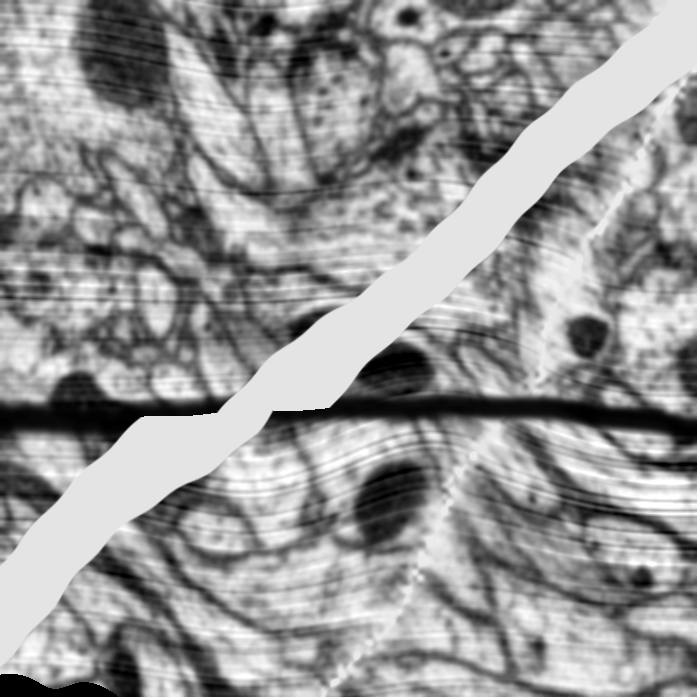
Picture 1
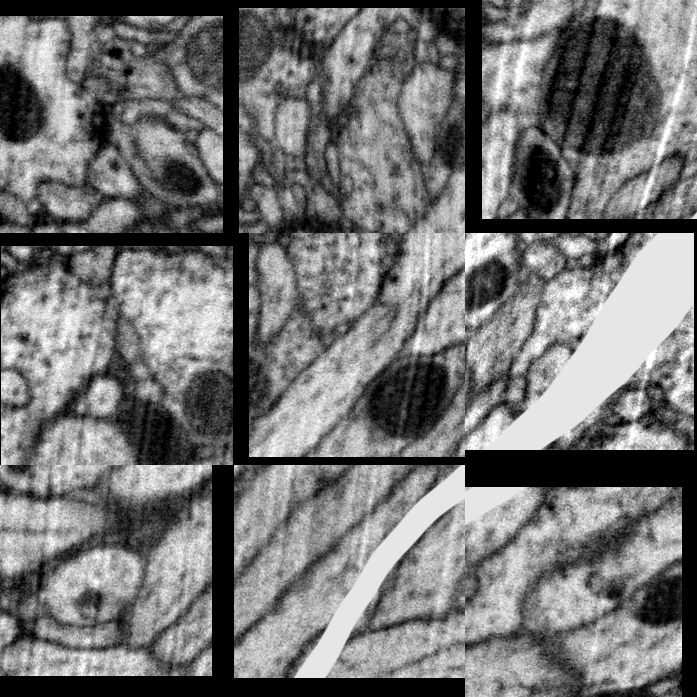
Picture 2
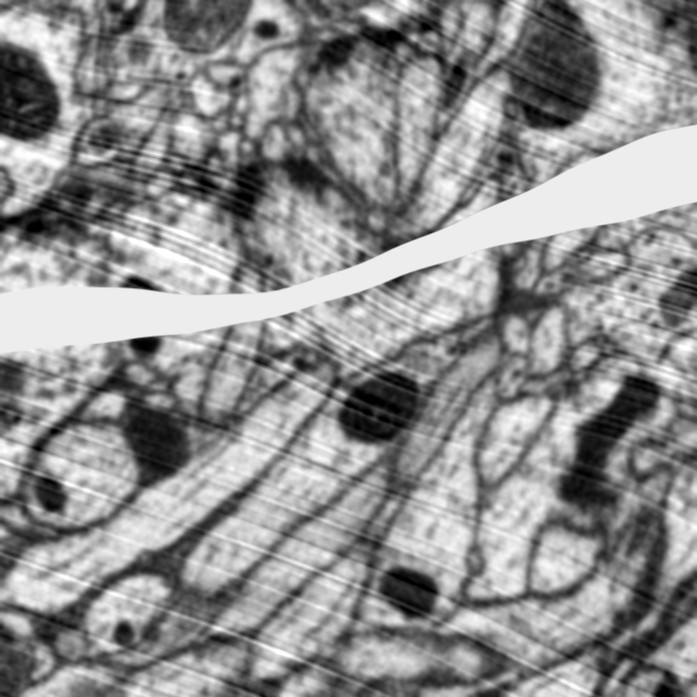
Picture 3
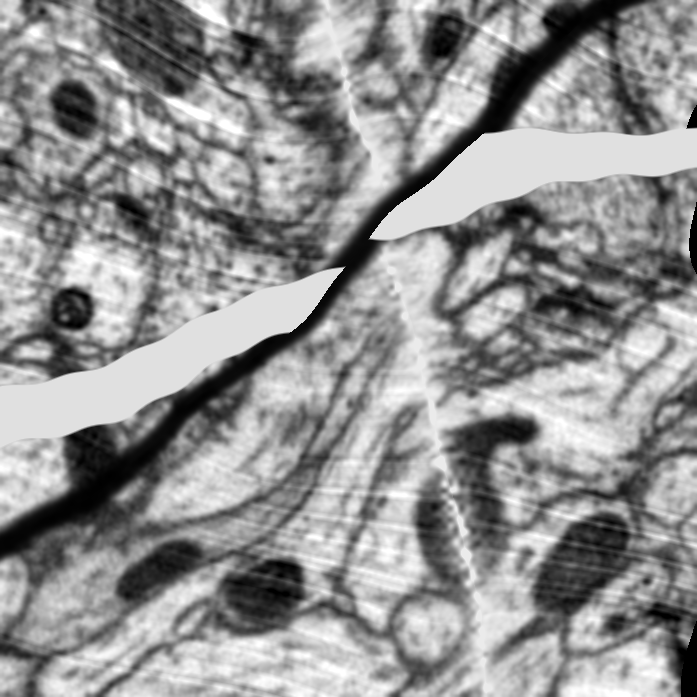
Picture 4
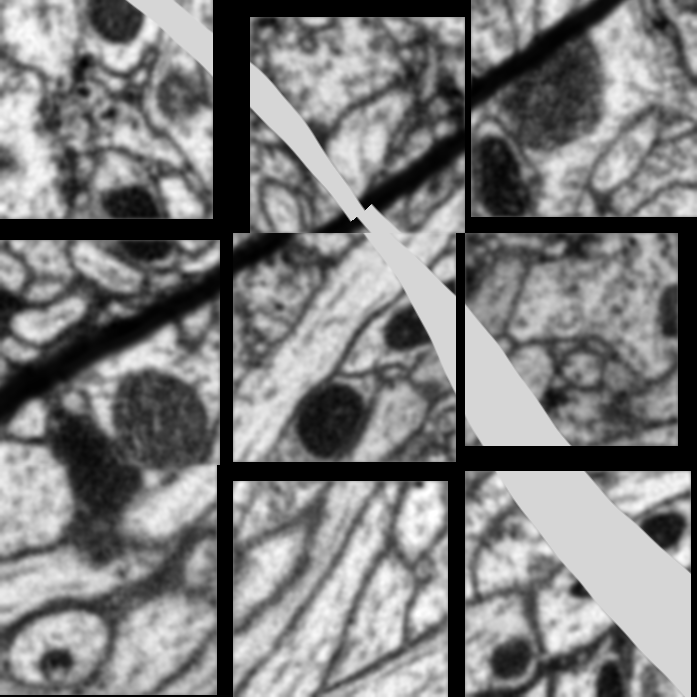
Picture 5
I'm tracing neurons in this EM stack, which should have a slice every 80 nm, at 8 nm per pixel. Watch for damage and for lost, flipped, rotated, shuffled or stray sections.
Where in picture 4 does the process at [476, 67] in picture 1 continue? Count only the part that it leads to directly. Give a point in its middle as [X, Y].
[160, 135]

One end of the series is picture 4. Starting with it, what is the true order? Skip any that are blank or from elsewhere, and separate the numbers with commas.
4, 1, 3, 2, 5

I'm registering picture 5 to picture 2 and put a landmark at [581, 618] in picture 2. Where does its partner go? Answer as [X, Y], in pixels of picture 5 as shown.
[523, 590]

